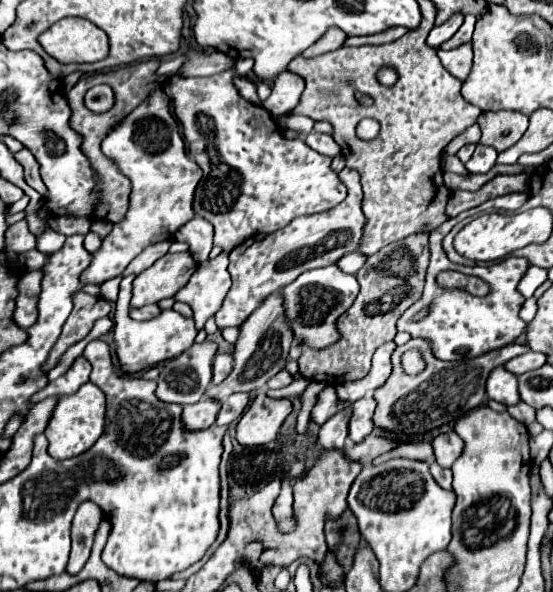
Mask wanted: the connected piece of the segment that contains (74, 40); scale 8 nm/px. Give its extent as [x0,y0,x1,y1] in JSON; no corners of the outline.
[38,17,108,63]

